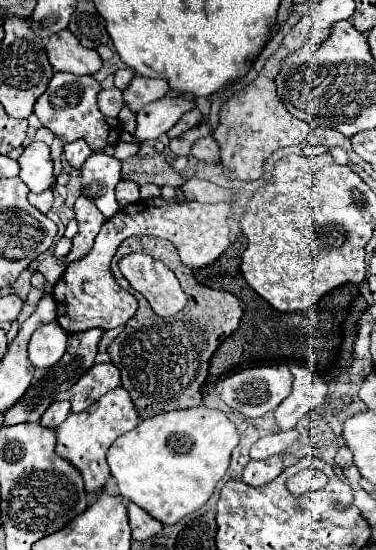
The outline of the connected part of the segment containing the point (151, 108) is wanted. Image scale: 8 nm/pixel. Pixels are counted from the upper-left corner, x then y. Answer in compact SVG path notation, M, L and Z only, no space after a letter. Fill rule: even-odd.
M161 98L157 102L151 102L149 106L137 112L137 128L131 134L133 142L143 144L147 140L159 138L191 108L193 102L183 98Z

